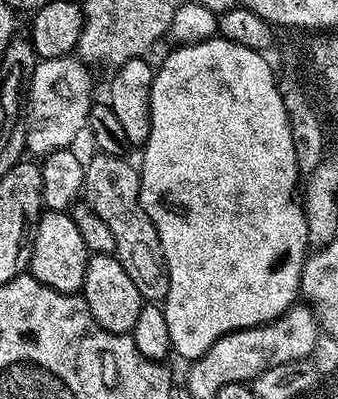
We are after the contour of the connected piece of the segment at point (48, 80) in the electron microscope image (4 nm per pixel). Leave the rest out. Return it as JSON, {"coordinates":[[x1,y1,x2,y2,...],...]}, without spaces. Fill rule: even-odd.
{"coordinates":[[59,56,57,59,37,61,26,91,26,113,24,116,25,149,31,155,45,156,56,149,71,147,80,132,82,134,85,131,88,112,94,102,93,97,89,97,92,92,90,72,91,69,83,61,72,56]]}

